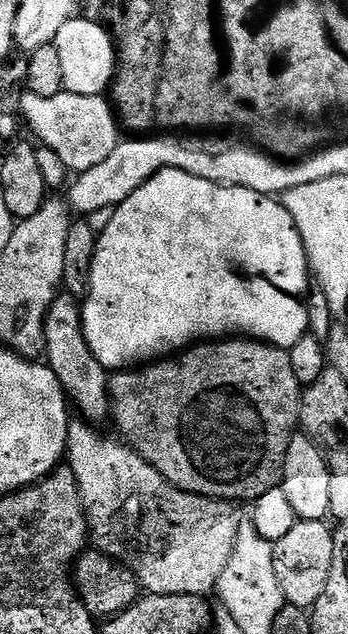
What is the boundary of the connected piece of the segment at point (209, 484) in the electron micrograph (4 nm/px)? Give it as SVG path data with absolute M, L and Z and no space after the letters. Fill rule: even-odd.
M222 338L216 342L202 342L196 346L190 347L188 350L182 351L180 354L174 355L172 358L162 359L160 362L154 362L148 366L142 367L140 370L117 370L109 377L109 406L111 409L112 423L117 423L117 428L122 432L124 443L135 449L147 463L155 470L159 470L159 474L163 474L163 478L167 483L174 484L181 492L190 492L196 496L209 496L213 500L228 500L230 502L238 502L237 500L246 500L252 502L258 500L263 494L267 494L267 490L278 487L285 470L285 459L287 458L287 450L289 444L293 440L295 433L299 428L301 418L301 393L303 391L299 378L295 376L294 367L291 366L291 352L284 348L277 348L274 344L262 344L259 340L251 340L248 338Z

